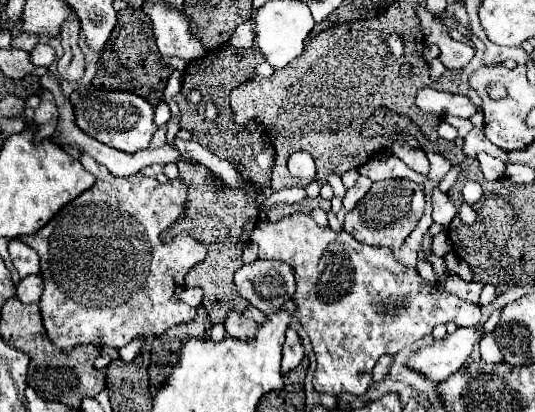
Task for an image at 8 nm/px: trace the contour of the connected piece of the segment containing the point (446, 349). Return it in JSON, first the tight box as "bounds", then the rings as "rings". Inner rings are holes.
{"bounds":[408,311,500,381],"rings":[[[492,311],[490,319],[482,327],[456,329],[452,335],[446,335],[442,341],[434,341],[430,347],[422,347],[414,351],[408,359],[408,365],[424,373],[432,381],[448,379],[450,375],[454,375],[454,371],[458,371],[468,363],[474,345],[478,345],[484,335],[494,331],[498,319],[500,319],[500,311]]]}

